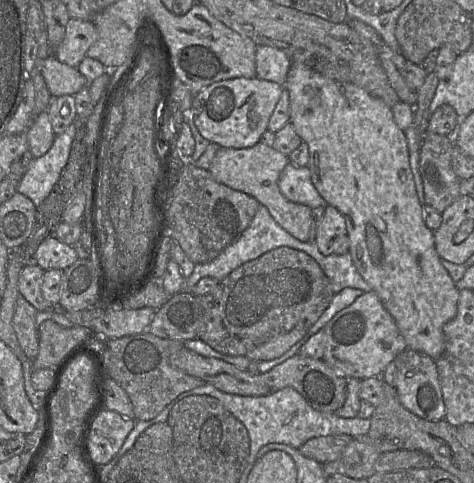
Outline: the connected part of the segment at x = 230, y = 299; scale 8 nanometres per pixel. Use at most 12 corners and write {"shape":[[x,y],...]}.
{"shape":[[301,250],[233,270],[202,308],[198,338],[245,356],[310,329],[334,295]]}

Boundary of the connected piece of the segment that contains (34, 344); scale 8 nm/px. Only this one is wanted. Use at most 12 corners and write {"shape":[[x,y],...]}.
{"shape":[[19,295],[13,315],[18,342],[29,359],[39,352],[38,310]]}

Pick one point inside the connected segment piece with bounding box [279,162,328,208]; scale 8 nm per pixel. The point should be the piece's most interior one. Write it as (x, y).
(295, 182)

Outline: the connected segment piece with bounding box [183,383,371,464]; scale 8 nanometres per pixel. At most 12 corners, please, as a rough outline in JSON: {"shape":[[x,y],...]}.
{"shape":[[210,383],[186,391],[219,400],[247,429],[260,448],[299,448],[328,435],[367,436],[370,419],[311,407],[295,389],[265,396]]}

